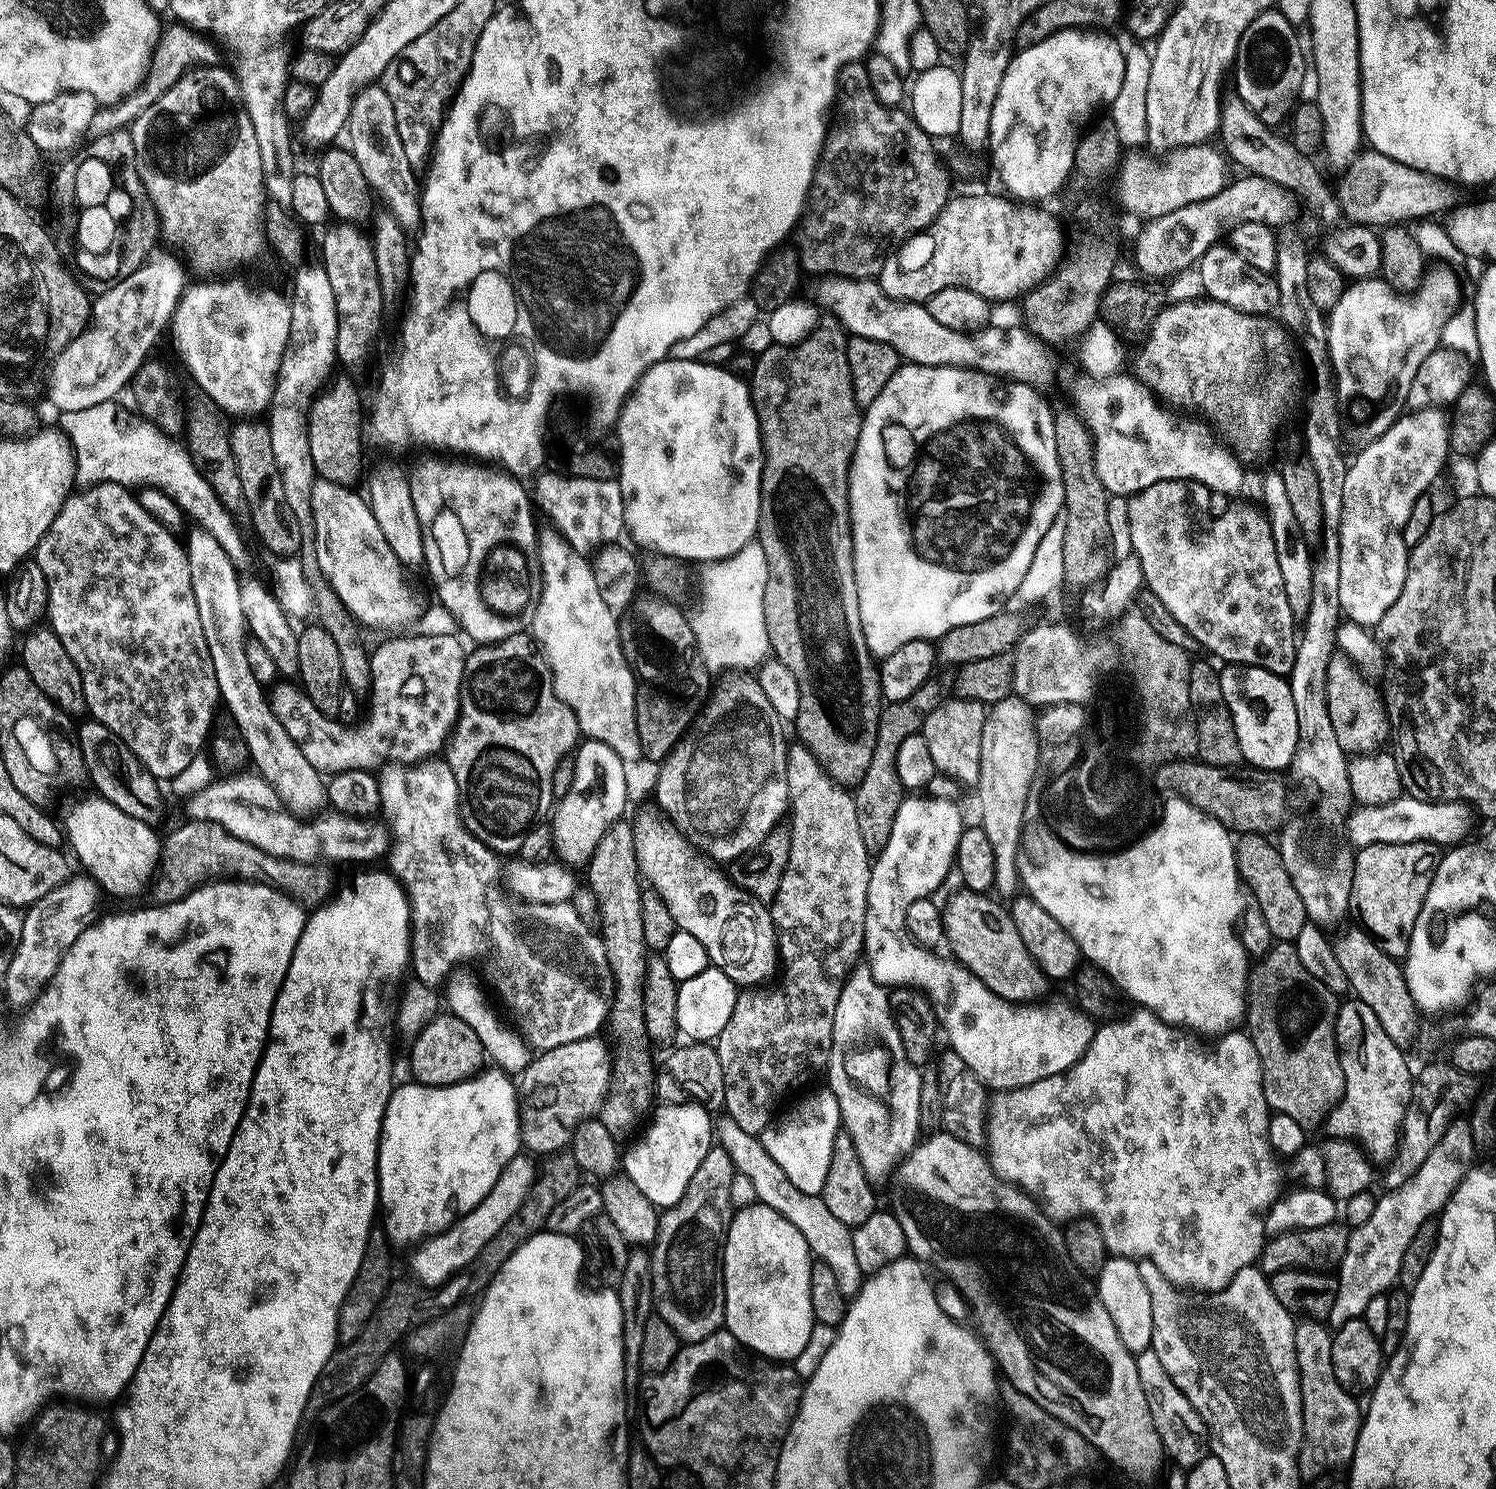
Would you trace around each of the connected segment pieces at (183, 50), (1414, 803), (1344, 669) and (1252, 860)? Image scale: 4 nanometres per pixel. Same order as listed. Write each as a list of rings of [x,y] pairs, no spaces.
[[[172,22],[169,28],[167,25],[160,35],[155,52],[152,53],[152,62],[148,66],[143,85],[120,103],[101,107],[94,114],[92,128],[96,130],[123,129],[125,126],[131,125],[132,121],[138,118],[138,114],[142,114],[142,110],[146,110],[146,106],[158,102],[158,98],[162,98],[162,94],[173,91],[177,87],[176,83],[183,78],[187,68],[194,67],[193,69],[195,69],[197,66],[215,65],[217,63],[216,54],[210,43],[212,42],[209,39],[203,38],[195,29],[185,26],[183,23]]]
[[[1401,794],[1397,800],[1382,806],[1357,807],[1348,822],[1347,839],[1359,849],[1371,844],[1401,844],[1429,840],[1441,846],[1459,846],[1469,839],[1472,832],[1472,812],[1463,800],[1437,802],[1420,801]]]
[[[1336,654],[1329,662],[1325,686],[1330,720],[1346,753],[1372,754],[1387,745],[1388,716],[1375,686],[1348,660],[1351,659],[1347,655]]]
[[[1245,832],[1235,841],[1236,875],[1240,877],[1243,887],[1252,891],[1269,937],[1276,942],[1294,942],[1302,926],[1309,923],[1306,906],[1302,906],[1302,898],[1298,898],[1298,890],[1294,890],[1294,882],[1290,882],[1279,847],[1268,840],[1271,839],[1267,835]]]

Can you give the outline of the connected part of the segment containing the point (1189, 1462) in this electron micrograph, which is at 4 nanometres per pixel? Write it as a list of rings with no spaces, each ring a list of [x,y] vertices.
[[[1152,1347],[1136,1356],[1136,1365],[1140,1371],[1142,1390],[1148,1395],[1148,1405],[1153,1416],[1157,1421],[1164,1423],[1165,1420],[1169,1430],[1172,1431],[1172,1440],[1170,1436],[1171,1459],[1173,1456],[1181,1464],[1181,1469],[1193,1468],[1198,1462],[1202,1462],[1205,1456],[1209,1455],[1210,1433],[1208,1425],[1196,1413],[1194,1406],[1190,1406],[1186,1394],[1182,1394],[1182,1390],[1178,1390],[1178,1386],[1174,1386],[1174,1382],[1166,1374],[1166,1369],[1162,1367],[1162,1361],[1158,1359],[1158,1354]]]

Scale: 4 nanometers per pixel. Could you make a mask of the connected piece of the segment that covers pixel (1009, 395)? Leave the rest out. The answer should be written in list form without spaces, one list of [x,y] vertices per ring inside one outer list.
[[[901,363],[896,371],[888,377],[886,386],[882,386],[882,394],[874,398],[861,419],[858,442],[855,453],[852,456],[851,466],[848,471],[848,524],[852,538],[852,564],[855,567],[855,584],[858,586],[858,610],[862,614],[862,630],[866,634],[866,646],[873,657],[883,658],[898,650],[898,646],[906,646],[906,642],[924,640],[927,638],[939,638],[947,634],[952,627],[966,626],[968,623],[981,622],[1001,611],[1002,604],[998,601],[1003,596],[1015,597],[1018,586],[1022,586],[1022,578],[1026,578],[1026,570],[1030,570],[1030,562],[1034,562],[1034,550],[1038,550],[1038,542],[1042,542],[1042,534],[1050,530],[1056,516],[1061,515],[1064,507],[1063,478],[1060,469],[1058,450],[1055,448],[1055,424],[1054,412],[1048,409],[1048,404],[1039,396],[1041,394],[1035,387],[1017,382],[1001,382],[995,375],[977,371],[974,368],[936,367],[934,365],[918,365],[913,363]]]

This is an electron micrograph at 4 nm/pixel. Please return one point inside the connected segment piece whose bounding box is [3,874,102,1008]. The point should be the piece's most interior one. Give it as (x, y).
(52, 924)

